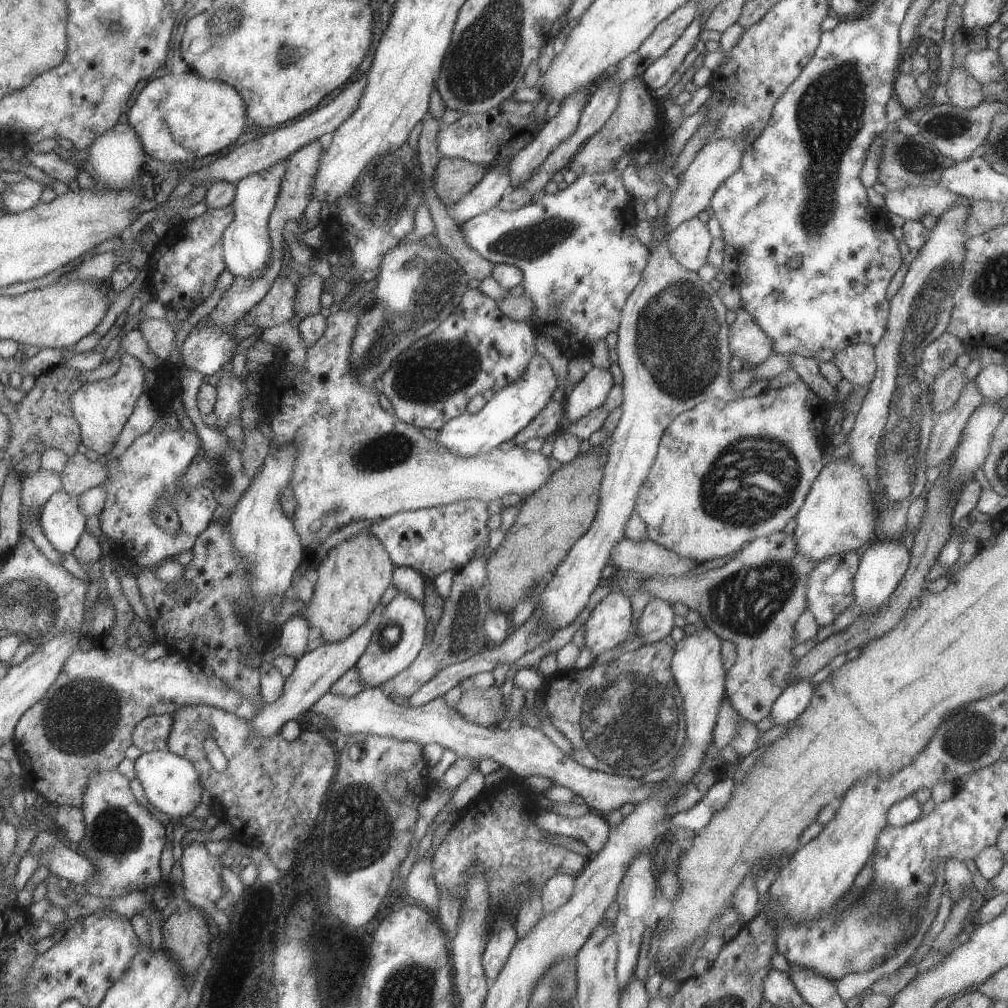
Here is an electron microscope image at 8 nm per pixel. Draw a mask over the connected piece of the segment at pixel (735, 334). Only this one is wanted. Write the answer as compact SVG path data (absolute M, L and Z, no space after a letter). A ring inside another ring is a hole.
M742 306L733 311L736 318L729 326L729 350L739 357L744 367L759 366L773 351L772 340L761 332Z

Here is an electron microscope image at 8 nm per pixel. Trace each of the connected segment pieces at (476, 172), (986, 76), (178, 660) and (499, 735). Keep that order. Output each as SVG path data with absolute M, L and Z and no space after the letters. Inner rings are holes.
M440 157L433 176L433 192L445 207L451 206L475 188L487 169L461 158Z
M994 50L968 51L961 62L961 68L982 85L989 82L1002 82L1003 64Z
M101 556L99 568L101 568L101 578L103 578L104 591L108 594L115 612L115 624L109 634L101 634L99 638L92 640L91 650L82 652L73 650L71 656L63 662L61 672L57 674L55 682L49 686L46 694L39 702L34 702L19 718L14 728L14 742L16 746L16 756L20 761L20 776L24 785L38 793L45 801L59 806L81 806L81 796L85 790L85 784L91 774L99 770L116 769L119 762L124 759L126 748L131 745L131 734L137 722L151 715L173 714L181 706L197 706L203 704L213 708L224 710L242 718L249 720L259 712L265 702L259 695L255 702L249 698L241 696L237 690L231 690L223 680L211 675L207 677L200 670L193 674L189 670L191 661L183 658L181 654L165 654L155 660L144 660L141 655L135 654L132 648L127 646L127 626L133 621L133 609L127 598L121 592L119 580L115 576L116 562L119 563L118 556L109 558Z
M381 688L363 689L355 696L335 696L327 691L322 694L310 708L311 712L325 716L338 733L344 734L375 734L389 736L395 740L411 740L419 746L431 742L447 748L459 758L469 758L479 761L491 758L501 767L511 770L513 775L528 777L540 775L548 778L552 784L569 789L575 796L580 796L585 807L598 810L603 814L620 808L623 804L639 804L645 800L655 782L645 782L642 778L627 778L614 775L611 772L591 770L577 764L571 757L565 756L553 741L538 728L521 725L518 728L509 727L501 730L495 727L484 727L465 720L457 710L450 708L437 697L416 707L397 705L391 701Z

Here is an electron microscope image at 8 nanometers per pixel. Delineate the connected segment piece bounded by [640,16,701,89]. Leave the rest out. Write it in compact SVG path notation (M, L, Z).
M695 16L685 30L681 32L681 36L667 48L667 52L663 56L659 56L651 66L647 66L647 70L641 74L641 80L649 89L659 88L669 80L671 74L681 66L685 54L695 46L699 32L699 18Z

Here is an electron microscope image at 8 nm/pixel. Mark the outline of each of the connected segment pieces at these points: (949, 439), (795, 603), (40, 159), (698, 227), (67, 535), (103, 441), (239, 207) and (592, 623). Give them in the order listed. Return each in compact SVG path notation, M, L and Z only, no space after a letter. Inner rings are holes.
M971 379L961 390L957 404L934 419L925 452L925 466L927 468L938 468L945 460L950 458L969 416L983 400L979 388L975 386L975 382Z
M783 530L754 538L744 549L721 567L703 574L681 578L615 573L613 582L627 575L636 577L639 589L670 605L685 604L688 610L698 612L702 622L720 639L732 642L737 647L737 656L731 668L725 670L723 688L741 718L757 723L768 715L797 664L791 653L797 644L792 638L793 624L807 608L807 576L815 562L801 556L795 550L794 534L783 534Z
M30 149L24 154L24 157L27 160L27 166L31 165L41 170L53 181L59 180L59 182L67 185L77 176L77 169L61 160L53 150L45 153L36 153Z
M695 216L681 222L669 233L667 248L679 266L697 272L707 260L712 239L707 225Z
M63 491L54 492L40 510L41 532L62 555L72 552L85 530L85 516L79 512L77 497Z
M121 354L119 362L120 367L115 375L106 379L82 383L81 388L70 394L69 397L73 418L77 421L80 430L80 442L87 449L90 448L96 452L101 460L114 447L115 440L117 440L119 432L123 430L127 418L133 414L137 398L147 391L146 367L143 363L129 354Z
M279 160L277 164L249 174L238 180L235 194L230 204L233 208L234 218L222 232L222 252L225 268L234 278L259 278L261 272L265 270L269 256L271 256L271 241L268 235L269 215L275 208L277 194L279 194L279 184L285 174L285 160Z
M611 591L593 606L583 627L583 648L593 658L620 645L633 633L629 597Z

